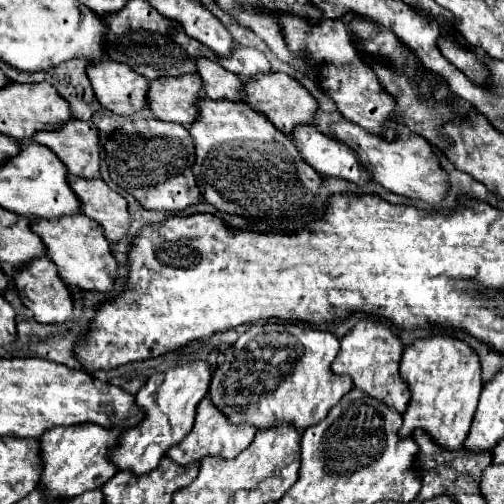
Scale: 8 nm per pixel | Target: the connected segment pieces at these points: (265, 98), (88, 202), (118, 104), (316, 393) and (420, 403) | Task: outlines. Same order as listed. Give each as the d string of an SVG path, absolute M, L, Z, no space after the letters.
M267 73L267 75L257 75L253 79L247 79L241 99L249 107L257 109L257 113L265 115L279 131L287 135L291 135L291 129L295 129L295 125L305 125L315 121L317 101L307 93L305 87L301 87L293 77L285 73Z
M69 175L69 185L81 201L81 213L105 229L109 241L121 241L129 231L127 201L107 187L103 179L81 179Z
M101 59L97 63L91 63L87 67L87 77L93 85L93 91L99 99L99 103L103 107L107 107L109 111L117 113L117 115L133 115L141 109L145 109L147 105L147 91L149 91L149 79L135 73L129 65L119 63L119 61L111 61L111 59Z
M289 323L253 325L229 349L225 349L223 363L213 371L207 397L231 423L249 423L257 429L271 429L279 423L289 423L299 433L303 433L303 429L309 425L321 423L329 409L333 409L333 405L337 405L339 399L353 387L349 377L331 373L331 363L337 353L339 341L327 331L303 329Z
M449 335L419 339L405 347L399 373L411 391L411 401L403 413L403 425L423 429L433 443L447 451L461 449L483 389L481 365L475 351L469 349L467 343Z

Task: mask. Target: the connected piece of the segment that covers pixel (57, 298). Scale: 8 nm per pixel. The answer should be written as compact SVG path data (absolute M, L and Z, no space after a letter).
M41 257L37 261L31 261L29 265L17 269L15 277L15 287L19 289L21 301L33 311L35 321L39 323L67 323L73 313L73 299L67 289L67 285L61 281L57 275L57 269L49 257Z

